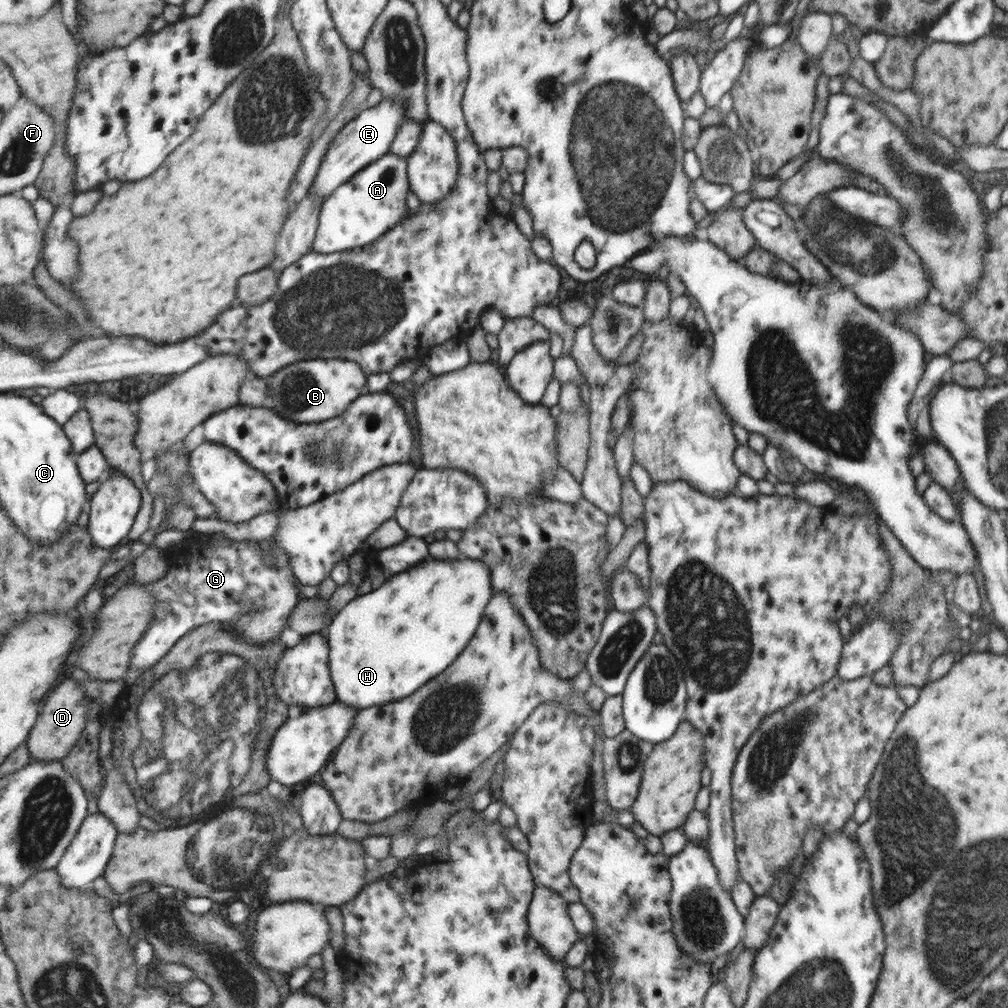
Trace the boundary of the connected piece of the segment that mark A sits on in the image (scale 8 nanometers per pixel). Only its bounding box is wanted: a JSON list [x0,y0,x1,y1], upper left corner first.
[313,152,409,254]

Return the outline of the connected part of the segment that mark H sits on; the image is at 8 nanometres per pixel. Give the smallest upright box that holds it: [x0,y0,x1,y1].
[326,557,493,711]

